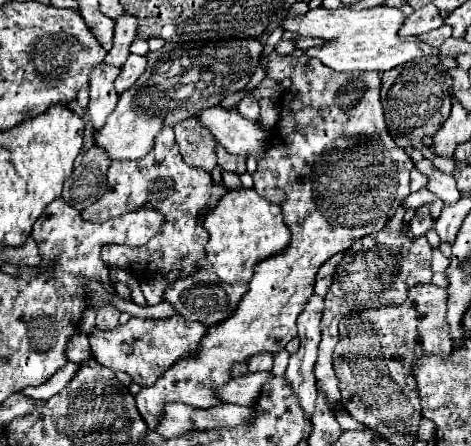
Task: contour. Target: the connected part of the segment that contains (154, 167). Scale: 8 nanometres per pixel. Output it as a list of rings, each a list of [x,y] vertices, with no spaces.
[[[166,128],[162,134],[158,134],[156,138],[156,146],[144,156],[144,158],[138,158],[138,160],[116,160],[110,168],[108,168],[108,174],[106,174],[106,190],[102,194],[102,198],[98,198],[94,204],[90,204],[88,208],[82,210],[82,216],[90,222],[106,222],[114,216],[120,216],[124,212],[132,212],[136,210],[138,206],[142,204],[150,204],[158,210],[162,210],[162,214],[166,216],[166,226],[162,232],[158,232],[148,244],[140,246],[140,248],[130,248],[126,250],[126,246],[118,246],[118,244],[108,244],[102,248],[102,262],[106,262],[106,266],[118,266],[122,270],[128,270],[140,278],[148,278],[148,276],[166,276],[170,274],[172,266],[174,264],[182,264],[182,270],[180,270],[180,278],[188,278],[192,274],[196,274],[198,270],[194,268],[194,262],[206,258],[206,242],[208,242],[208,230],[202,226],[202,216],[200,212],[210,212],[216,208],[216,204],[220,202],[220,198],[228,192],[228,188],[224,184],[218,184],[212,180],[212,176],[202,170],[202,168],[194,168],[194,166],[188,166],[178,150],[178,144],[174,144],[172,148],[166,148]]]

